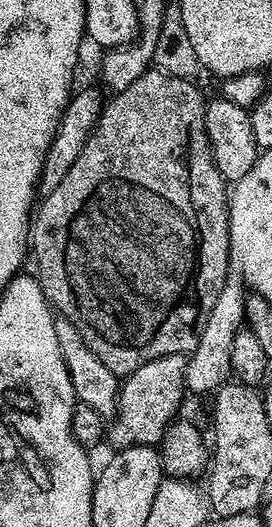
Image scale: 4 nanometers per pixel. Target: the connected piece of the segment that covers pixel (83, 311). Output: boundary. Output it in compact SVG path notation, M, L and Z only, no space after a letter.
M152 67L142 73L129 87L114 94L104 104L103 114L99 122L91 130L81 155L69 167L65 179L57 183L54 191L49 191L38 202L33 213L29 230L29 249L35 253L35 269L37 280L45 299L51 304L58 316L69 319L77 331L81 331L81 339L89 343L93 355L105 363L110 371L120 379L127 377L137 367L149 363L153 359L161 359L165 355L178 353L190 355L197 347L201 326L213 311L213 303L217 303L217 295L229 280L229 254L231 240L227 234L227 206L229 204L229 185L223 180L221 171L217 171L217 163L211 154L209 135L205 131L205 111L207 101L201 90L195 86L194 80L186 77L174 77L158 67Z

